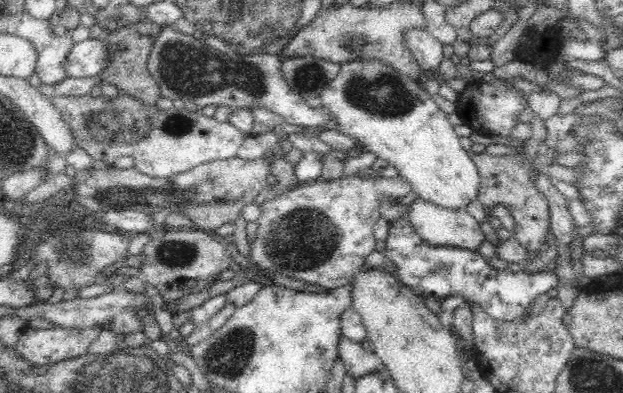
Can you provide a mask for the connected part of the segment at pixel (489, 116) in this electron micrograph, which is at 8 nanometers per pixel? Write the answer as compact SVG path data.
M496 80L489 84L483 81L471 81L465 86L462 92L458 93L458 100L455 103L457 113L462 124L468 125L473 132L485 136L509 136L513 126L519 122L519 114L529 111L529 101L526 95L513 85L511 80Z

